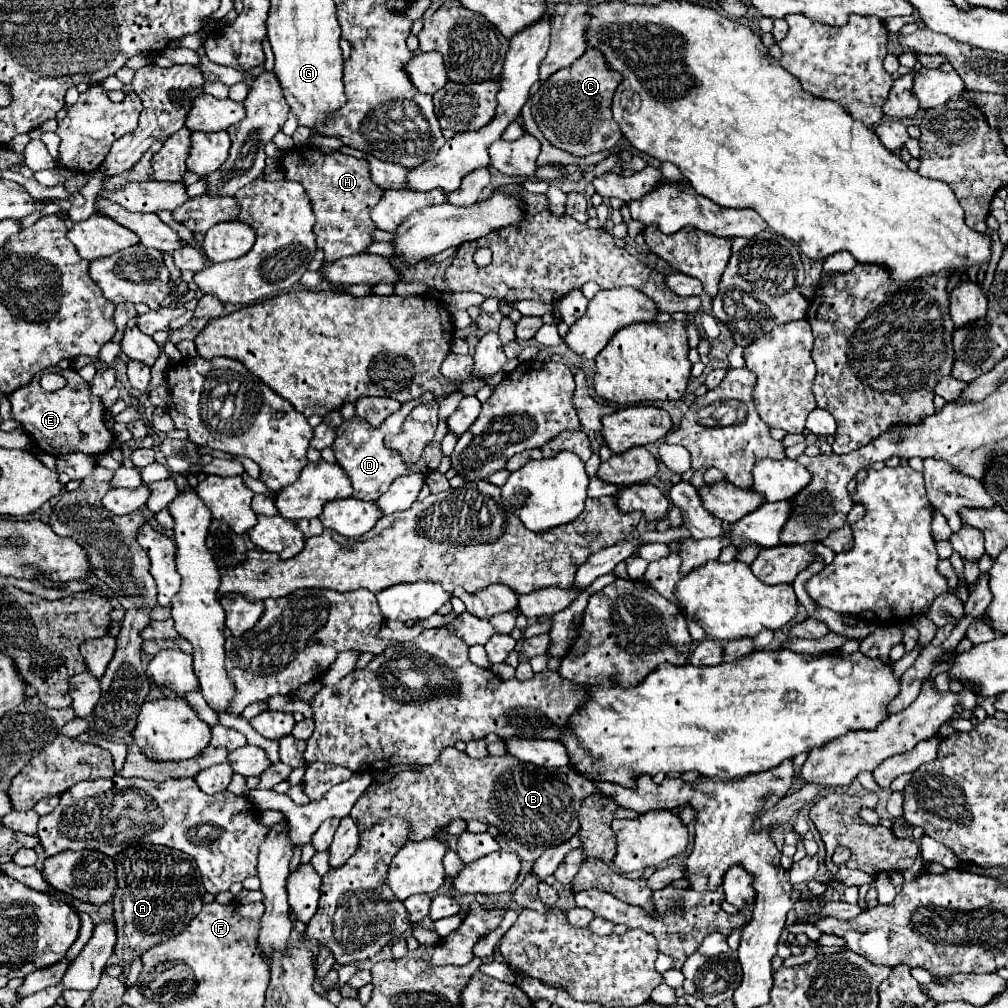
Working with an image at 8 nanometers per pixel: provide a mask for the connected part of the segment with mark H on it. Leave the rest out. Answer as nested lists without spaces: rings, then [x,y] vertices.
[[[300,145],[284,151],[280,167],[286,179],[298,181],[306,189],[316,215],[314,235],[318,249],[324,251],[324,263],[358,255],[358,251],[366,251],[372,245],[376,225],[370,219],[370,211],[382,199],[384,191],[372,183],[370,169],[364,159],[356,159],[340,151],[322,153],[312,145]]]

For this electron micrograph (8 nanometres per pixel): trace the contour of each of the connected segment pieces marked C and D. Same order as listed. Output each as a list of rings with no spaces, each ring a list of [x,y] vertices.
[[[588,47],[586,53],[576,59],[570,67],[550,75],[532,97],[532,115],[542,135],[558,149],[568,151],[576,157],[586,157],[604,149],[612,149],[620,139],[622,131],[612,119],[612,97],[616,87],[622,83],[622,75],[606,63],[606,57],[596,49]]]
[[[458,391],[458,393],[452,393],[452,395],[446,395],[446,397],[438,399],[438,407],[440,407],[440,409],[438,409],[438,417],[440,417],[440,421],[438,421],[438,429],[436,429],[434,441],[430,441],[430,443],[426,445],[426,449],[424,449],[420,461],[414,463],[414,465],[404,463],[398,451],[384,447],[384,437],[386,437],[388,433],[398,433],[400,427],[402,427],[402,423],[404,423],[404,419],[410,415],[410,411],[412,411],[416,405],[420,405],[422,401],[404,403],[398,411],[394,411],[392,415],[388,415],[388,417],[382,421],[380,427],[372,427],[366,419],[360,419],[358,415],[354,415],[352,419],[346,419],[346,421],[338,427],[338,437],[336,437],[334,445],[332,445],[332,449],[334,449],[334,453],[336,453],[338,465],[346,471],[346,475],[348,475],[350,481],[352,481],[352,487],[354,487],[352,497],[354,497],[354,499],[364,499],[364,501],[376,501],[382,493],[388,491],[388,485],[390,485],[396,477],[406,475],[406,473],[414,473],[414,471],[420,471],[420,473],[424,473],[424,475],[428,475],[430,471],[434,471],[434,469],[438,467],[438,461],[442,459],[440,441],[442,441],[442,437],[444,437],[446,431],[448,431],[446,421],[448,421],[448,417],[456,411],[456,407],[458,407],[458,403],[460,403],[462,397],[464,397],[464,393]]]

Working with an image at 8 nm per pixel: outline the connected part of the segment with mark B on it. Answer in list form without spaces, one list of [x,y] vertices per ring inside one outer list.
[[[446,747],[432,765],[420,765],[420,769],[398,771],[388,783],[372,783],[366,793],[352,807],[350,817],[358,825],[358,831],[374,827],[386,817],[402,817],[410,823],[410,841],[422,841],[428,837],[438,837],[454,819],[478,819],[488,825],[496,825],[502,831],[510,851],[514,851],[522,861],[534,863],[546,849],[566,843],[578,833],[578,809],[584,797],[592,795],[596,789],[582,773],[566,769],[538,769],[536,765],[526,765],[512,755],[484,759],[472,759],[456,747]]]

